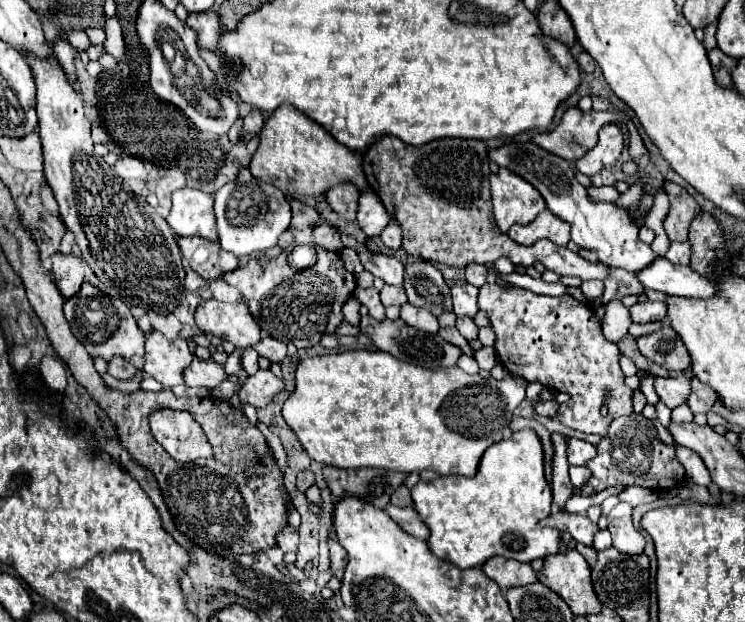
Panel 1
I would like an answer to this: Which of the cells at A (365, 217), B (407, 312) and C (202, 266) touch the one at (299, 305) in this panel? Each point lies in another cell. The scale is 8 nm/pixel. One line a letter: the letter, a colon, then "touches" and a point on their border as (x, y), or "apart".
A: apart
B: apart
C: touches (231, 271)

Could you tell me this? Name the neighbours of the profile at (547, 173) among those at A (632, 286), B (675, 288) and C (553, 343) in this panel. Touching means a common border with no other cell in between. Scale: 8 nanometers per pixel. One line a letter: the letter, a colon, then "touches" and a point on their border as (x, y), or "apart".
A: touches (622, 268)
B: touches (646, 266)
C: apart

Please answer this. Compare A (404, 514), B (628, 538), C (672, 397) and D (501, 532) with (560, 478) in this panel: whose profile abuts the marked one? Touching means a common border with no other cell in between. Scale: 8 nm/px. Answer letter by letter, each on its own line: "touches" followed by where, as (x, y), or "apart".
A: apart
B: apart
C: apart
D: touches (552, 492)

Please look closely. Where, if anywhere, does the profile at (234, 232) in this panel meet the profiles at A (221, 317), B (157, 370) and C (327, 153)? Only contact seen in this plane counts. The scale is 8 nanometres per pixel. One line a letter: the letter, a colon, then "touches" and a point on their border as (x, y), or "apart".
A: apart
B: apart
C: touches (268, 182)

